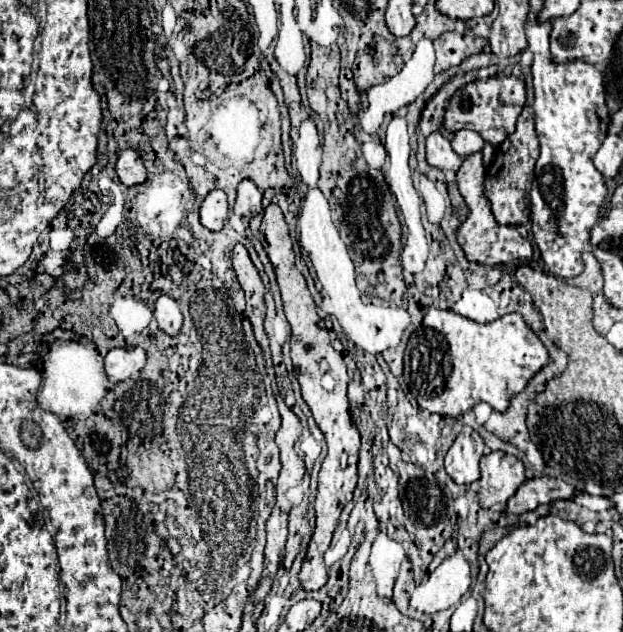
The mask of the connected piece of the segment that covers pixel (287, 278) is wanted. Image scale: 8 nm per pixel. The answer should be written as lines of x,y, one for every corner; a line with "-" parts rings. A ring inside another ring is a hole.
269,203
265,209
265,217
261,223
261,231
265,233
267,239
267,255
275,267
277,273
277,283
283,295
283,307
285,307
285,315
291,323
291,359
295,365
295,375
297,381
301,385
303,391
303,399
309,405
317,425
321,427
321,431
325,433
327,439
327,447
329,453
323,461
323,467
319,471
319,489
315,495
315,515
317,515
317,527
313,533
313,539
309,543
309,551
307,557
303,561
301,567
301,587
305,591
315,591
321,589
329,575
327,575
327,567
323,561
323,553
327,551
329,543
331,543
331,535
337,529
339,523
339,515
345,507
345,503
349,503
353,499
353,489
357,485
357,455
359,455
359,429
353,425
351,421
351,413
349,413
349,399
347,399
347,367
343,361
343,355
337,353
329,341
329,331
321,325
321,319
317,315
317,307
315,301
307,289
305,277
301,275
301,271
295,267
295,251
293,251
293,243
289,237
289,229
287,223
283,219
283,213
279,209
279,205

